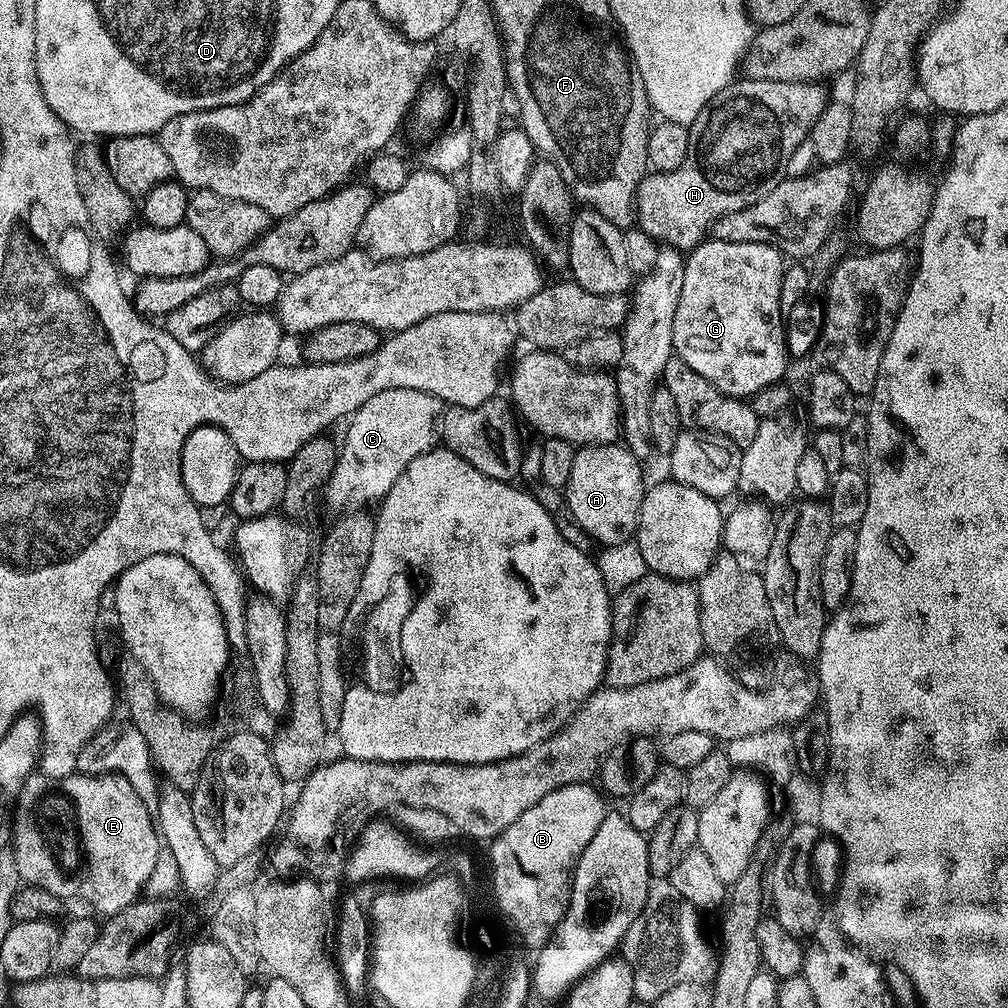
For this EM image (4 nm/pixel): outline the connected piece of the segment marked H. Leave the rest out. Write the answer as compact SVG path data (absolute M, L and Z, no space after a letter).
M755 78L739 80L723 88L701 112L700 119L691 125L693 142L692 149L686 154L686 162L678 166L678 170L645 175L636 191L639 231L669 249L684 254L691 252L711 233L712 225L720 218L734 214L734 210L746 210L746 206L754 206L754 202L766 198L774 186L785 180L792 155L799 150L803 140L805 143L809 139L814 122L826 103L819 83L787 84Z

